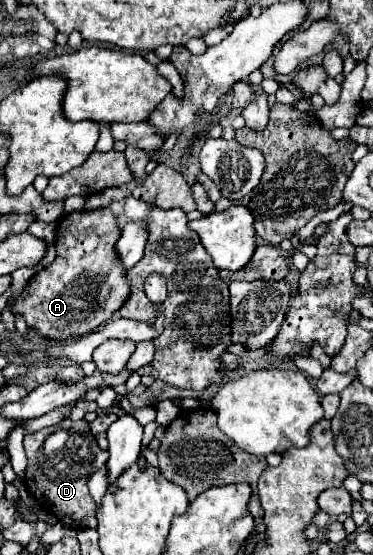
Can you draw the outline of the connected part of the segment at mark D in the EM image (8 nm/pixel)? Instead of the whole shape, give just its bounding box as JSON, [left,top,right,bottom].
[23,420,107,528]

